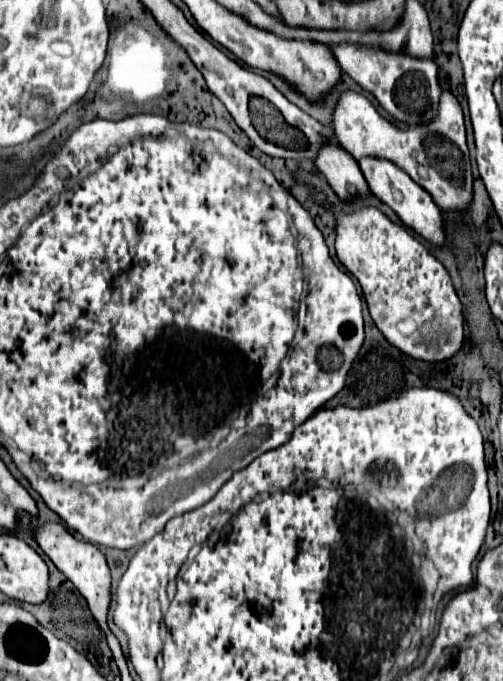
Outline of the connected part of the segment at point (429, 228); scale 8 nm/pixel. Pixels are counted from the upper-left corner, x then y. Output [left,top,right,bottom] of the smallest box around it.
[359,157,447,247]

